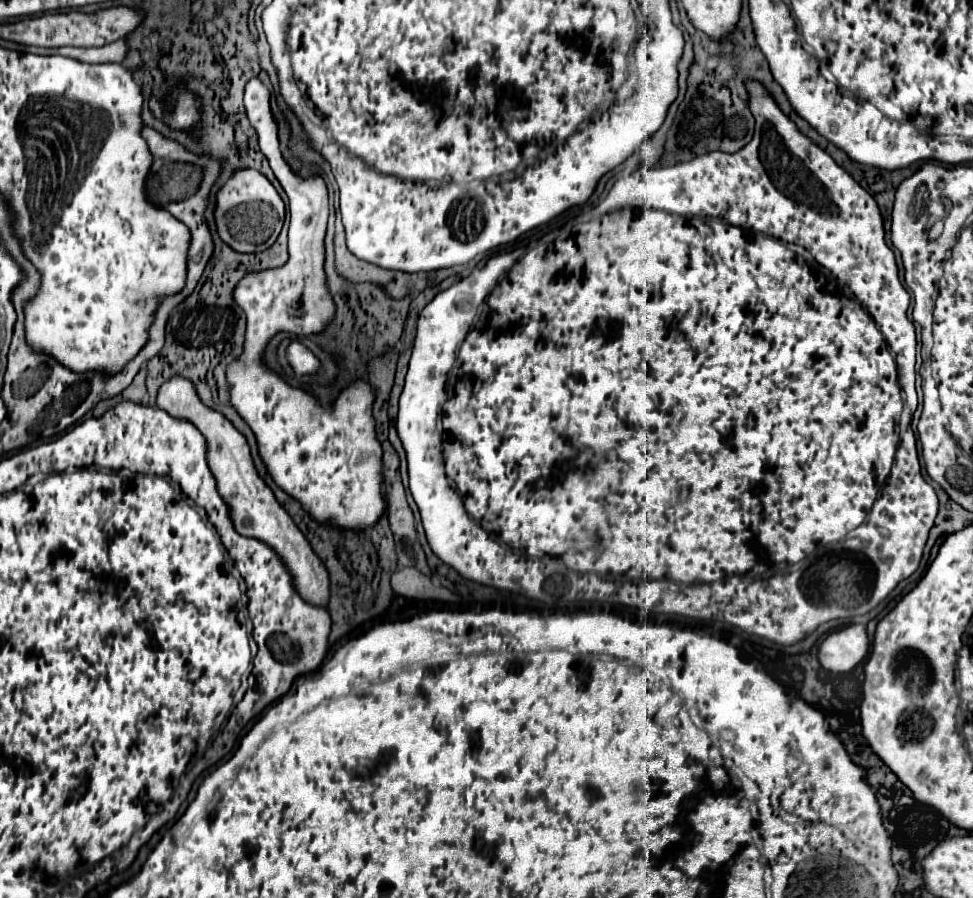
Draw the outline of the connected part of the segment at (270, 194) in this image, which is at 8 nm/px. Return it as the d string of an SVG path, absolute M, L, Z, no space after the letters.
M238 168L216 192L214 220L218 236L236 252L262 252L278 238L284 222L284 202L270 180L254 168Z

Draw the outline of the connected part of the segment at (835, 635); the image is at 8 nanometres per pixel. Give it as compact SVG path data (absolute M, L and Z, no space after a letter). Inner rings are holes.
M864 624L828 634L818 646L818 662L830 672L850 672L868 654L868 634Z

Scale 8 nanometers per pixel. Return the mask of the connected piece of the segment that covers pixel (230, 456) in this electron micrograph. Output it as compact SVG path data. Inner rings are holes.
M180 374L170 376L158 388L156 406L176 418L186 418L204 434L204 438L208 442L208 466L218 482L220 496L230 506L230 516L236 526L236 532L250 536L250 538L258 538L262 542L268 542L268 546L272 546L278 552L278 556L282 556L284 564L288 566L288 570L294 578L294 586L300 592L300 596L316 606L326 606L328 596L330 596L328 572L326 572L324 564L320 562L320 558L310 548L304 534L298 530L298 526L286 514L286 510L276 502L272 490L258 476L246 438L218 410L206 406L200 400L194 382Z

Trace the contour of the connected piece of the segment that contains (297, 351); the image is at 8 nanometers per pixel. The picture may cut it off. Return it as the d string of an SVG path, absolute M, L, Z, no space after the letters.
M290 342L286 348L286 360L294 374L318 374L322 370L320 360L300 342Z

